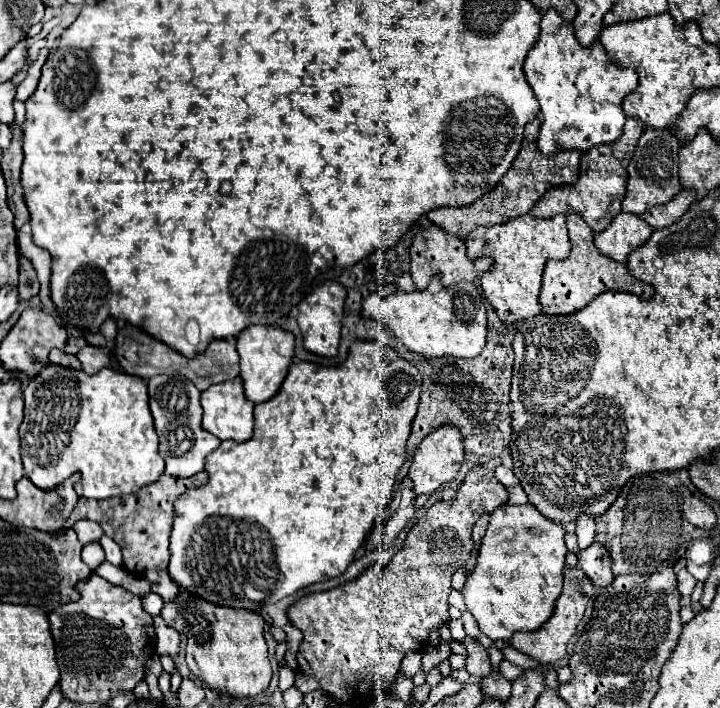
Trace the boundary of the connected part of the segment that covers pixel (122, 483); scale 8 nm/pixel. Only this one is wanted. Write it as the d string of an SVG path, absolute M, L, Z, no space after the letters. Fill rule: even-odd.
M49 363L41 375L29 379L23 387L25 397L25 419L21 423L21 457L25 475L41 489L59 485L71 473L79 471L81 480L74 489L79 497L107 499L115 495L133 493L143 485L159 479L163 473L163 459L159 455L159 439L153 427L153 417L149 411L147 383L137 379L137 375L127 375L115 367L103 367L97 375L85 375L83 369L57 367Z

